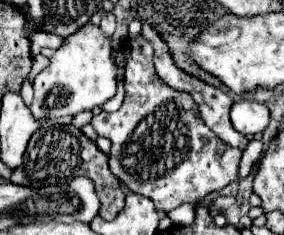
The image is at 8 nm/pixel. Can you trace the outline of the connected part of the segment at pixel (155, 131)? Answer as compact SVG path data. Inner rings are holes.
M142 37L126 39L124 103L116 113L94 115L92 127L112 141L110 171L134 193L154 201L158 211L172 211L182 203L196 205L210 193L238 179L242 151L220 141L198 117L186 93L170 89L154 71L152 45Z

